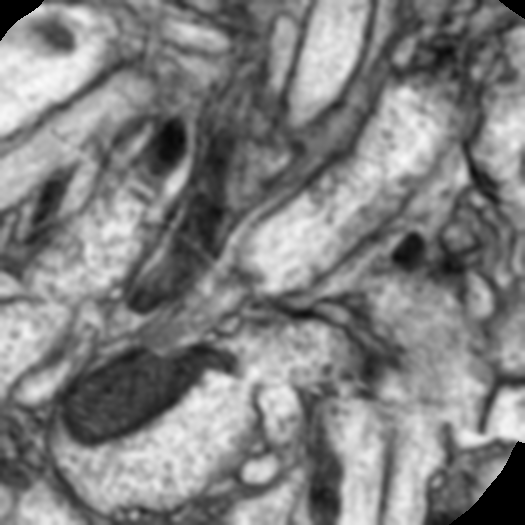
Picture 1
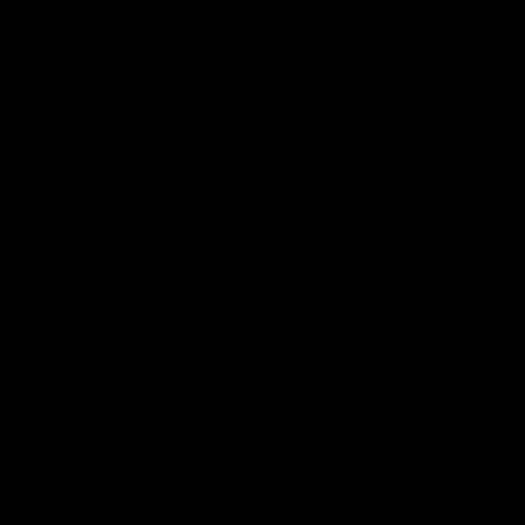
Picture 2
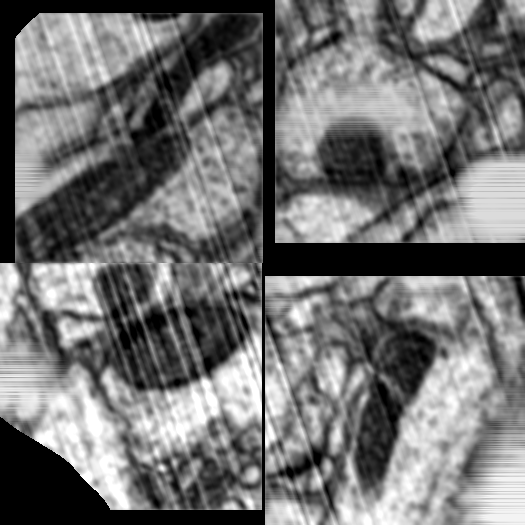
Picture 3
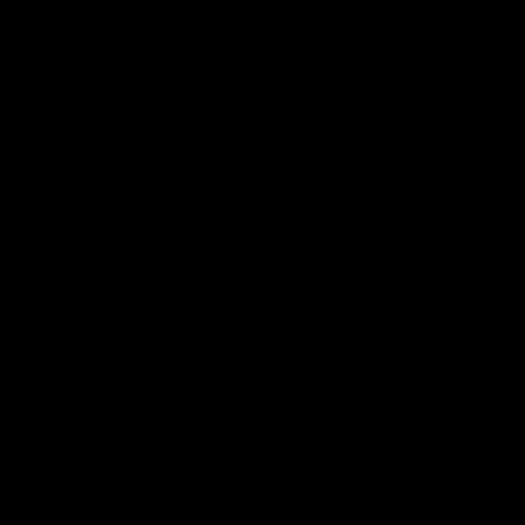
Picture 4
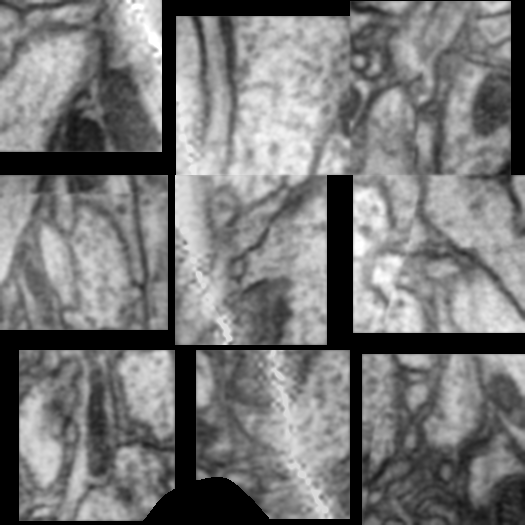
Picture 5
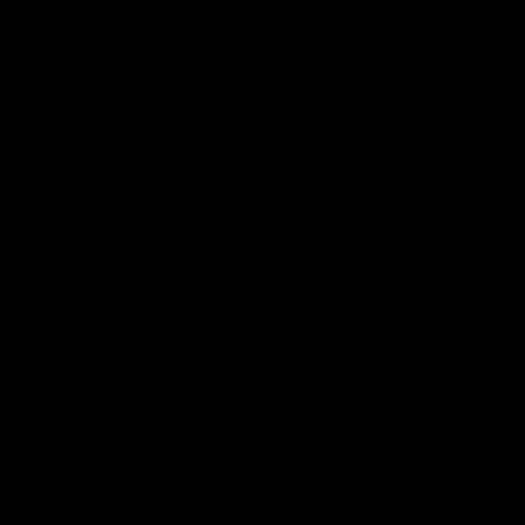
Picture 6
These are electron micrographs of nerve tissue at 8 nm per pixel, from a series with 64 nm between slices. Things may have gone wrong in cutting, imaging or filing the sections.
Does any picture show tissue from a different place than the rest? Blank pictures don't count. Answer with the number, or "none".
none

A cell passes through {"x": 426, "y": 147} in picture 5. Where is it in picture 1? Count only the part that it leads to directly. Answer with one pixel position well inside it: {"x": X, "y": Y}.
{"x": 480, "y": 300}

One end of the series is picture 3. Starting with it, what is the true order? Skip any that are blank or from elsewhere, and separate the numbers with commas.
3, 1, 5

